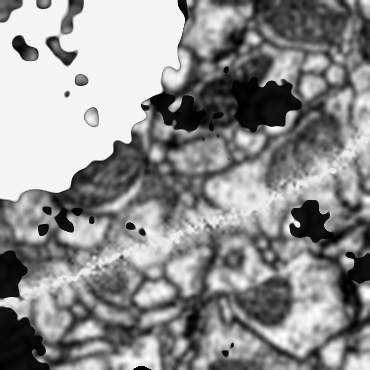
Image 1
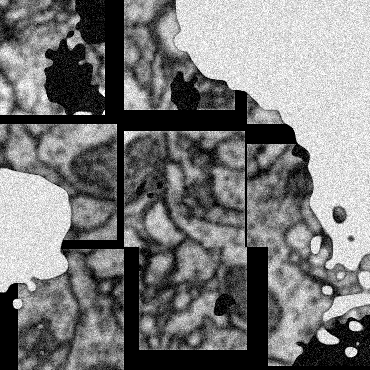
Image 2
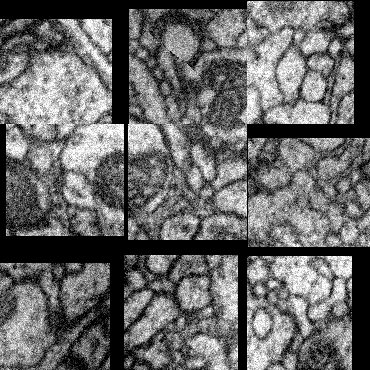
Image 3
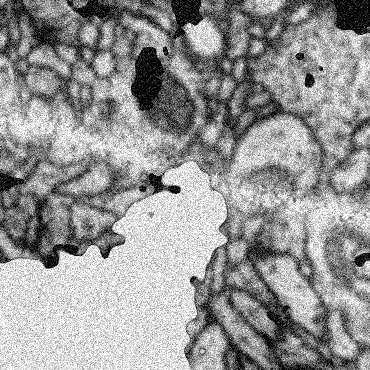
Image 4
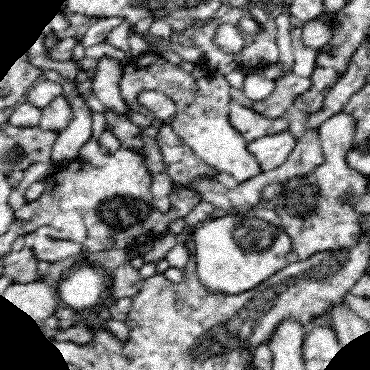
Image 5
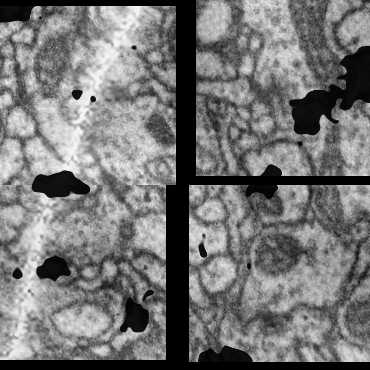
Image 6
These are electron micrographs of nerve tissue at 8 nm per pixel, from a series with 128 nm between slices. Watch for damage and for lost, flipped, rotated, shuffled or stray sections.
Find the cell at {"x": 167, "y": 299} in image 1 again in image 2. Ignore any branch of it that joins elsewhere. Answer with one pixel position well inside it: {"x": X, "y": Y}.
{"x": 160, "y": 265}

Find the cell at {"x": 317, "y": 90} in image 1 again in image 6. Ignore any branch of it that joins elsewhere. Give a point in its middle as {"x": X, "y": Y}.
{"x": 19, "y": 123}

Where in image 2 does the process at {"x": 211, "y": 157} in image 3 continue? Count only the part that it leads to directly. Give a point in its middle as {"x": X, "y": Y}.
{"x": 159, "y": 80}

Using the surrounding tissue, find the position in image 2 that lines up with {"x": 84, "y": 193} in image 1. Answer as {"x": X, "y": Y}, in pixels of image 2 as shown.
{"x": 100, "y": 170}

